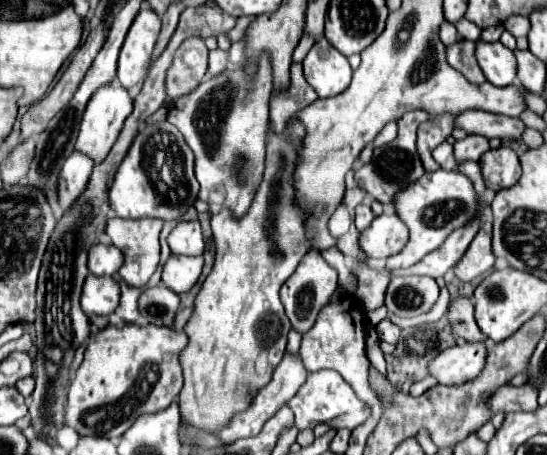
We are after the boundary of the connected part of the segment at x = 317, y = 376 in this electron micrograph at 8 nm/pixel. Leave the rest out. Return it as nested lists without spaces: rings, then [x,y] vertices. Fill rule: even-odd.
[[[332,369],[310,373],[306,383],[296,393],[296,397],[292,397],[292,401],[288,401],[286,405],[294,411],[298,429],[314,427],[318,423],[326,423],[326,425],[336,427],[336,429],[342,429],[342,427],[354,429],[370,417],[368,405],[364,405],[364,401],[360,401],[356,397],[356,393],[352,391],[352,387],[340,377],[340,373],[336,373]]]

